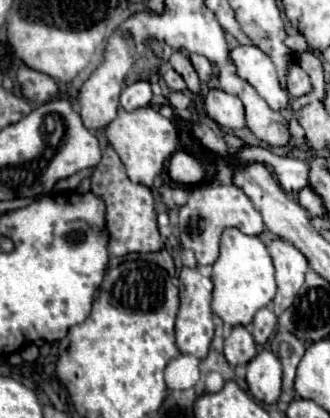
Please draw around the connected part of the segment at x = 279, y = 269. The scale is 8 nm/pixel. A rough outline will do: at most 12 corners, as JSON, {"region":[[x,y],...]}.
{"region":[[274,238],[276,292],[272,304],[280,316],[292,306],[304,284],[308,262],[290,242]]}

